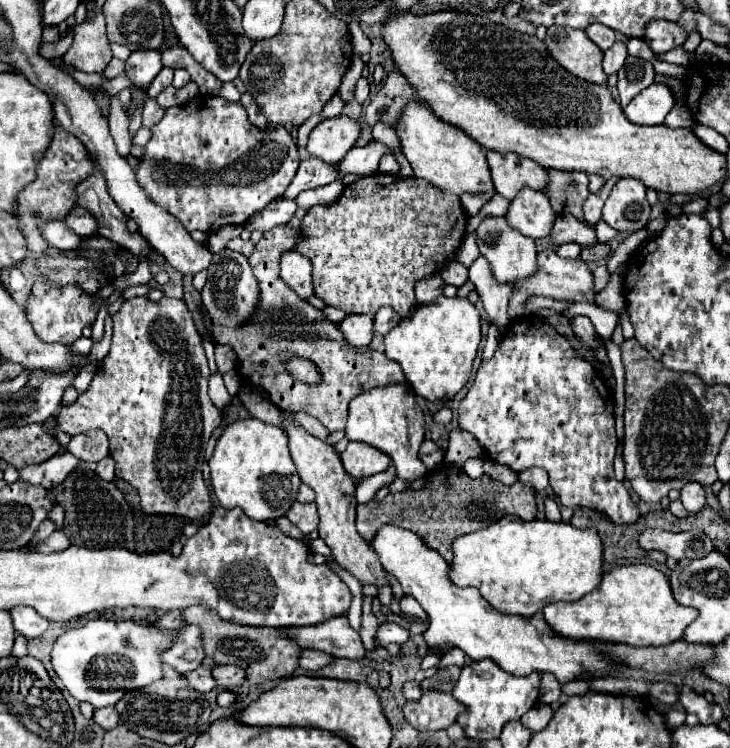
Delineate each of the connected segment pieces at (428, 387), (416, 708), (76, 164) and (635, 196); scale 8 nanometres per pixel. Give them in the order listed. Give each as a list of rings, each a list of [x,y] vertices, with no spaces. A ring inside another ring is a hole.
[[[438,297],[436,303],[418,305],[392,331],[386,333],[386,357],[398,361],[406,383],[428,401],[452,399],[468,381],[480,343],[480,313],[468,299]]]
[[[426,691],[420,701],[408,701],[404,707],[408,723],[418,731],[448,729],[462,711],[466,705],[442,691]]]
[[[56,127],[50,149],[46,151],[42,163],[38,165],[38,179],[34,183],[30,183],[30,187],[26,187],[26,191],[22,191],[22,195],[18,195],[20,227],[26,233],[28,249],[32,253],[44,253],[48,247],[48,243],[42,239],[42,235],[36,227],[36,221],[32,219],[32,213],[38,211],[44,219],[62,221],[66,217],[66,213],[76,205],[74,187],[76,187],[76,181],[82,179],[82,175],[90,175],[90,161],[86,159],[86,149],[82,147],[82,143],[78,143],[78,139],[74,139],[74,135],[70,135],[62,127]]]
[[[618,179],[604,203],[602,219],[620,233],[636,233],[648,225],[650,211],[644,183],[638,179]]]

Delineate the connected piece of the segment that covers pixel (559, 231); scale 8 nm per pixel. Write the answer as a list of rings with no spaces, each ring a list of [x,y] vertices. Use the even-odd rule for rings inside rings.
[[[560,215],[554,225],[552,225],[552,231],[550,231],[550,239],[556,243],[556,245],[562,245],[562,243],[580,243],[580,245],[594,245],[598,243],[596,239],[596,233],[594,229],[582,225],[578,219],[574,219],[572,215]]]

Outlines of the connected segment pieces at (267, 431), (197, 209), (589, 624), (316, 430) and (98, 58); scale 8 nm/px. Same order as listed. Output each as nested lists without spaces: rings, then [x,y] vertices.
[[[258,419],[234,421],[220,435],[208,465],[214,495],[226,509],[240,507],[256,521],[272,521],[286,515],[296,501],[300,477],[288,453],[288,435],[278,425],[268,425]]]
[[[202,97],[188,101],[184,107],[170,107],[164,111],[162,121],[150,131],[152,137],[144,145],[144,155],[138,159],[140,163],[134,167],[134,175],[156,205],[174,213],[174,217],[182,217],[182,225],[188,233],[194,229],[208,233],[224,225],[244,225],[270,201],[282,197],[282,191],[290,185],[300,163],[296,141],[286,127],[258,131],[250,127],[240,103],[230,103],[222,97]]]
[[[626,565],[602,577],[598,589],[586,597],[566,603],[550,603],[544,609],[546,623],[560,635],[570,639],[602,639],[628,645],[668,645],[684,637],[686,627],[698,617],[694,607],[678,605],[668,577],[654,565]]]
[[[298,413],[298,415],[296,415],[296,421],[298,421],[298,425],[302,425],[310,435],[314,435],[314,437],[318,437],[318,439],[322,439],[322,441],[328,441],[330,431],[326,431],[326,427],[322,427],[322,423],[318,423],[318,419],[314,419],[314,417],[310,417],[310,415]]]
[[[98,11],[90,23],[74,27],[74,43],[62,59],[86,73],[102,73],[106,69],[112,53],[106,39],[106,23],[102,11]]]

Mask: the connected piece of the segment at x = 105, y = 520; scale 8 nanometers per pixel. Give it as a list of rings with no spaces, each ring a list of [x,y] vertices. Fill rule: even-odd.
[[[74,469],[58,487],[50,489],[50,495],[64,507],[64,531],[68,533],[72,545],[78,547],[126,547],[134,549],[134,517],[124,495],[110,481],[102,481],[90,469]]]

